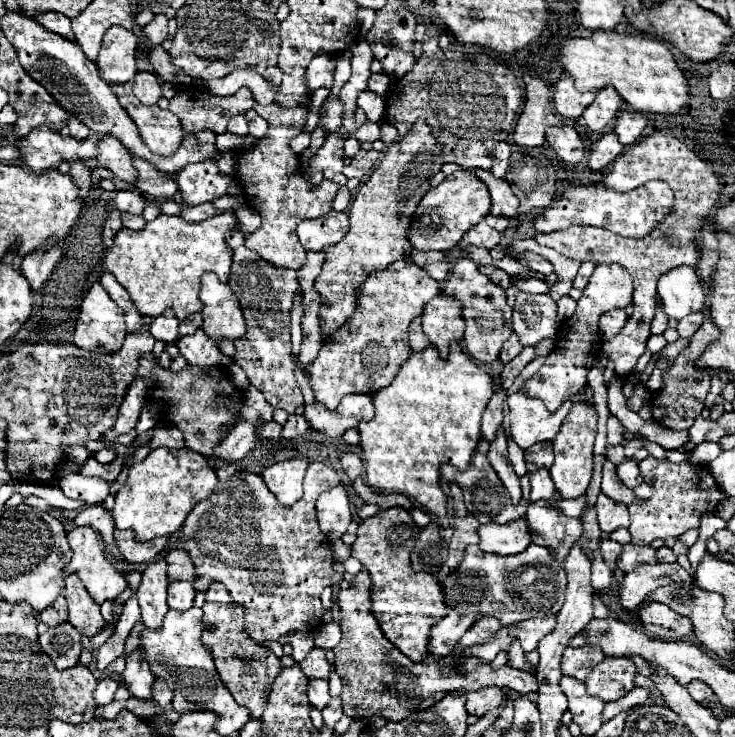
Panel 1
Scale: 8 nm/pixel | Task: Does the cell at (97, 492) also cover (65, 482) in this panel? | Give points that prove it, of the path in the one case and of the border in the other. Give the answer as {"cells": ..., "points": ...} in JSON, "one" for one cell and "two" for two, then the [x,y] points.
{"cells":"one","points":[[81,485]]}

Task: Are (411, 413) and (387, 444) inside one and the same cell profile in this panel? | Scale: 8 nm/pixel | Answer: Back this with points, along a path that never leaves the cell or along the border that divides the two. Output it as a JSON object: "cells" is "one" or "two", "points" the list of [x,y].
{"cells":"one","points":[[399,430]]}

